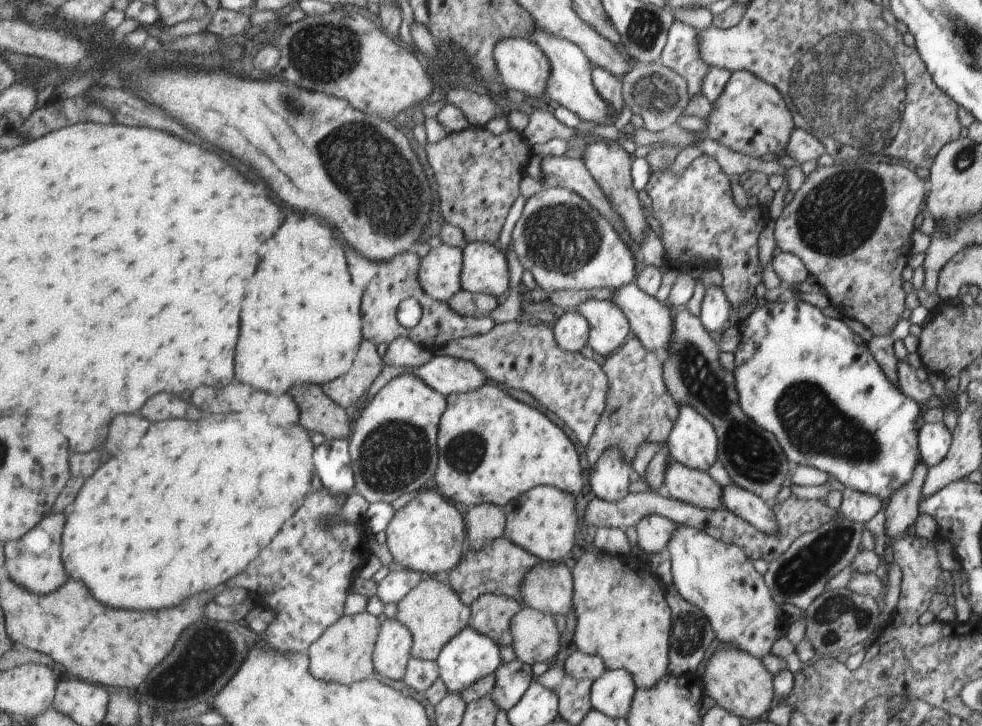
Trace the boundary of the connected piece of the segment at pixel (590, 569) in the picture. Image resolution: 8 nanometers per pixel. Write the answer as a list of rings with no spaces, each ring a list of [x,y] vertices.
[[[593,548],[593,552],[583,552],[582,555],[577,555],[573,560],[573,612],[576,616],[575,628],[573,633],[573,640],[579,652],[587,653],[593,656],[600,656],[604,661],[605,668],[608,669],[623,669],[630,673],[635,681],[637,688],[649,688],[653,684],[659,682],[660,678],[666,674],[667,666],[667,648],[669,629],[669,608],[665,602],[665,594],[667,594],[666,584],[661,581],[661,576],[657,572],[651,572],[646,567],[645,560],[638,557],[631,557],[626,555],[610,555],[607,551],[599,551],[598,548]]]

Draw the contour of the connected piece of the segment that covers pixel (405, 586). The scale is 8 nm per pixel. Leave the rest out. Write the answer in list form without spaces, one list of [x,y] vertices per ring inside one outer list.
[[[391,567],[387,575],[376,584],[376,595],[384,605],[395,603],[416,586],[423,574],[413,569]]]

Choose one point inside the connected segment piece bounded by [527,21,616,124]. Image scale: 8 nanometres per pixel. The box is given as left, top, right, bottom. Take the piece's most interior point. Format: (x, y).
(570, 85)

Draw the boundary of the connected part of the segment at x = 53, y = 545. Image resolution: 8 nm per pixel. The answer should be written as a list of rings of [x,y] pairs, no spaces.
[[[51,512],[23,538],[7,541],[5,543],[6,564],[3,572],[16,583],[37,594],[46,595],[63,586],[70,579],[62,552],[64,528],[67,522],[66,513]]]

